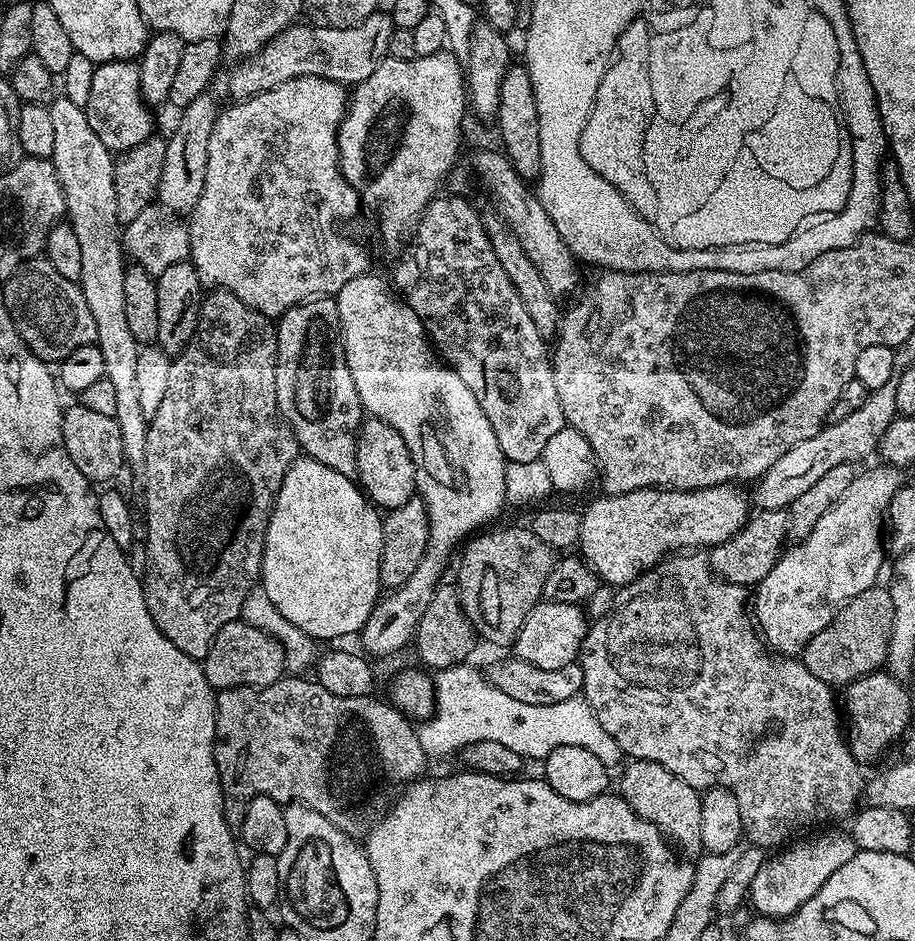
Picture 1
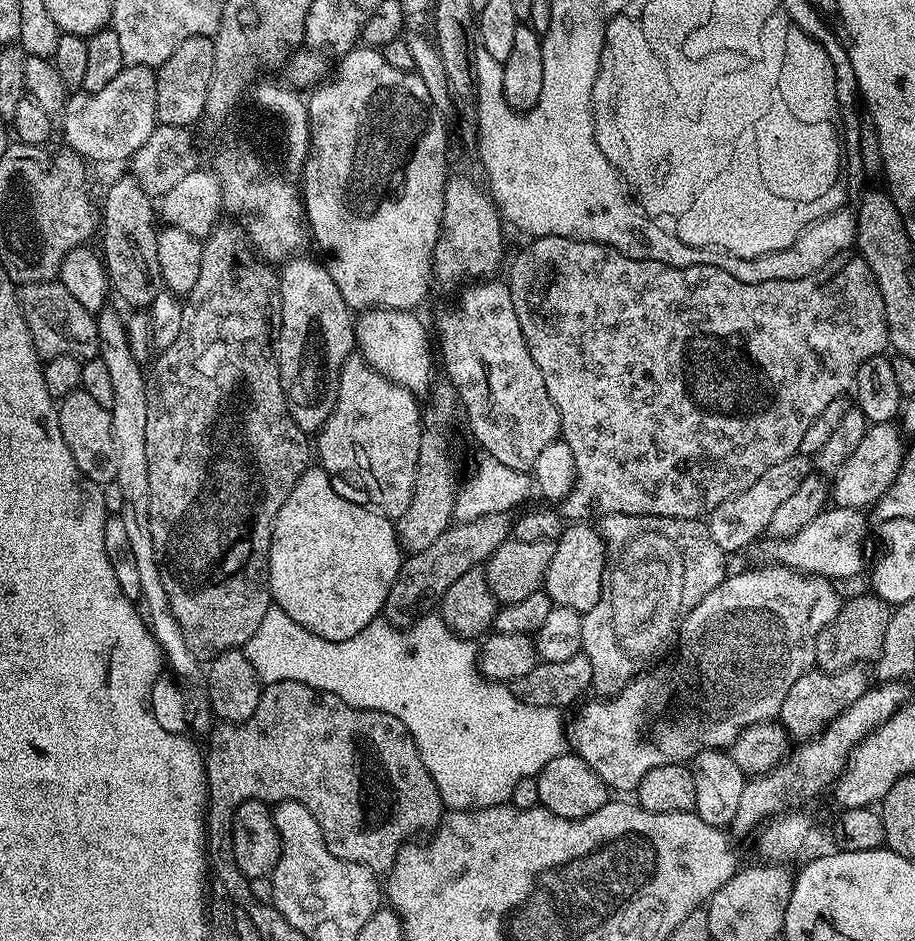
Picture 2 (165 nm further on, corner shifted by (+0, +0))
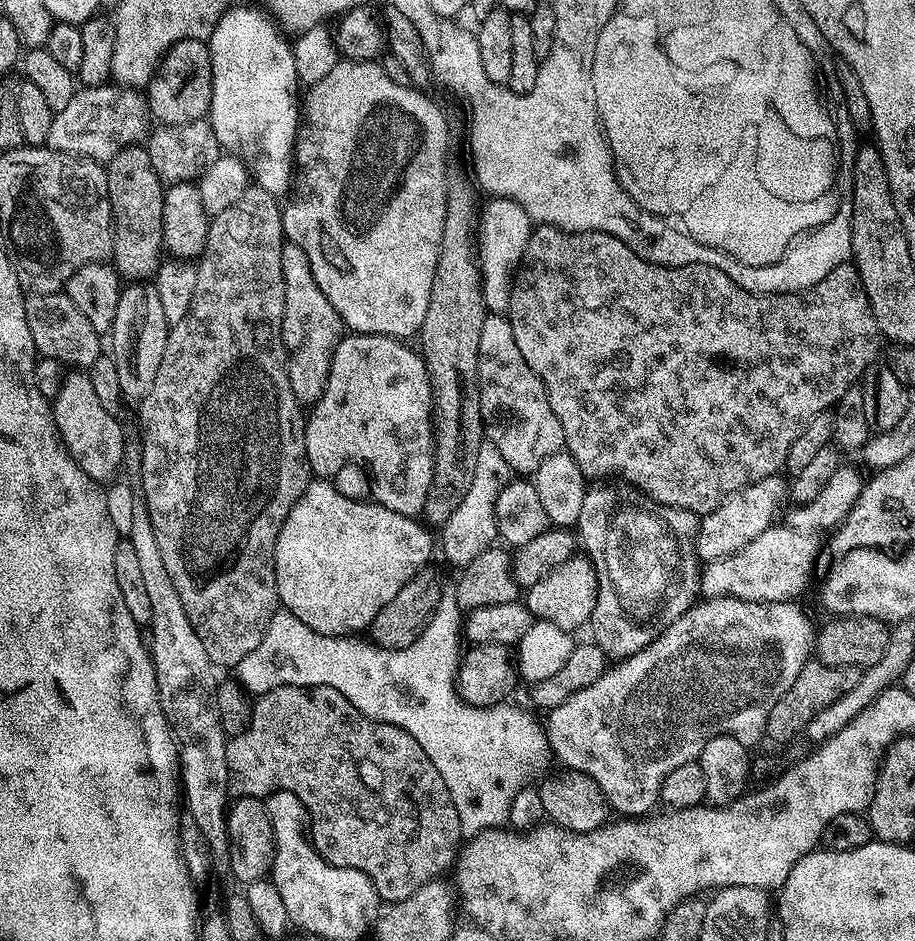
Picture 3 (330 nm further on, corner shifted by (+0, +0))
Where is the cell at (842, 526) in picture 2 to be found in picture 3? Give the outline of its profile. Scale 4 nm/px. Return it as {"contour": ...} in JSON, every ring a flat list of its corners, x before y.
{"contour":[[779,526,762,530,762,534,758,534,754,542,746,542,742,550,726,558,707,561,703,565,698,585,699,595,710,600,728,596,755,604,787,604,795,601,800,598,796,596,803,594,812,578,812,566,816,562,816,539,817,537,807,530,795,532,792,528,779,528]]}

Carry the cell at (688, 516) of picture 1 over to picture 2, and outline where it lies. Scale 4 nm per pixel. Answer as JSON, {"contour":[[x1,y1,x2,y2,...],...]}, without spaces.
{"contour":[[572,522,565,527,564,533,554,542,554,558,550,558,542,585,553,605,572,607,581,614,589,612,594,602,598,602,606,567,604,537,592,526,588,522]]}

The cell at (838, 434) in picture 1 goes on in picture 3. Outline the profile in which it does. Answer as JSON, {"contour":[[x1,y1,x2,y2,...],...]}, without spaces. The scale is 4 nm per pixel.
{"contour":[[777,474,762,478,762,482,751,484,727,496,713,512,705,512,699,517,696,529,697,557,704,562,726,558,742,550,746,542,754,542,754,538,758,538,762,530,773,527,775,520,772,519,775,518,784,496,786,500,789,492,789,481,783,475]]}

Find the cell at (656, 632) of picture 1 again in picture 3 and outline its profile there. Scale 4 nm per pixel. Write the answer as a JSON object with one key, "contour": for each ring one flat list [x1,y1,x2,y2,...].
{"contour":[[606,482,585,487,582,514,575,527,579,543,596,567,598,578,598,594,590,621,591,639,608,658,623,658,650,646,654,638,662,636,686,609,697,603,701,573,696,555,698,516,690,510,657,504,627,482,602,483]]}

